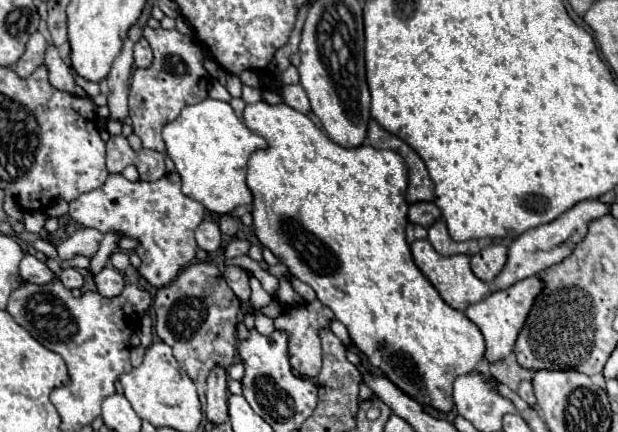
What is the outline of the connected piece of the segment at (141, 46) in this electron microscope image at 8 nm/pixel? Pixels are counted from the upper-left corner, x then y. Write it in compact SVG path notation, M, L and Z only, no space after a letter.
M139 39L135 43L135 67L139 69L147 69L149 65L153 63L153 53L151 53L151 47L145 39Z

